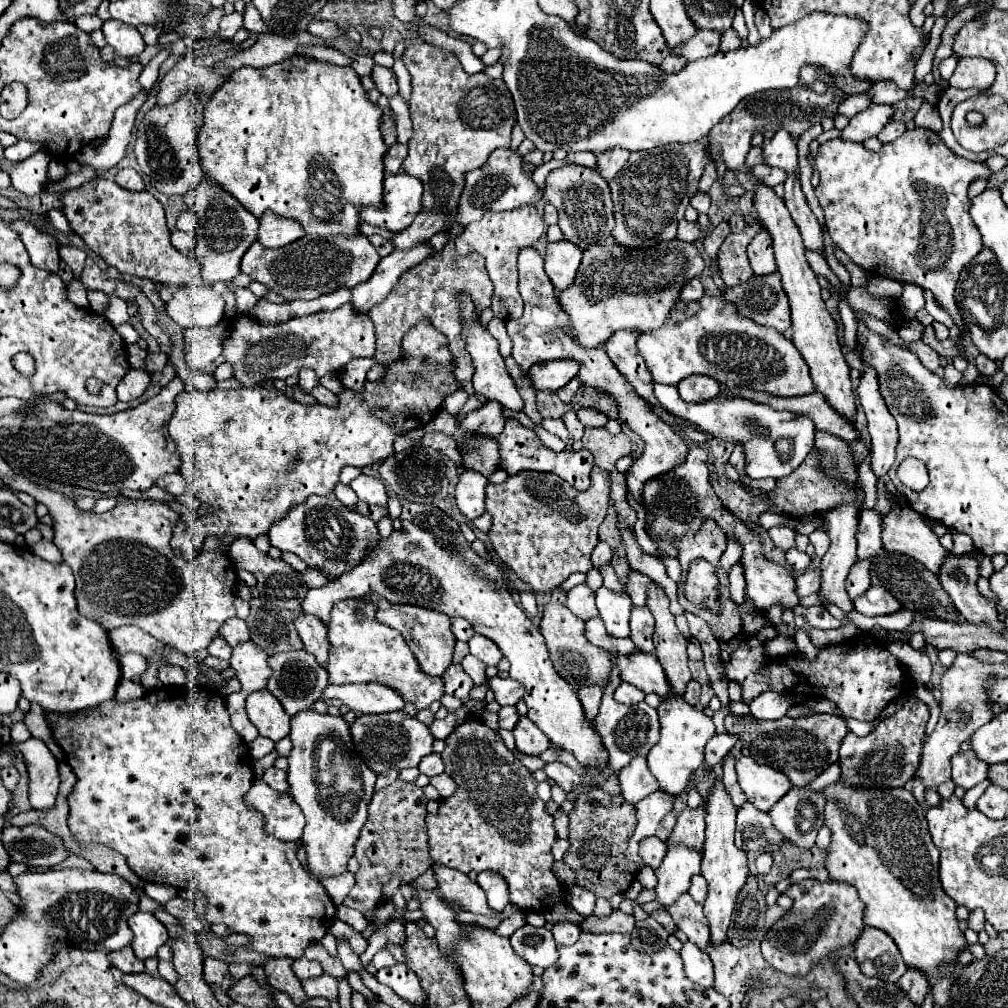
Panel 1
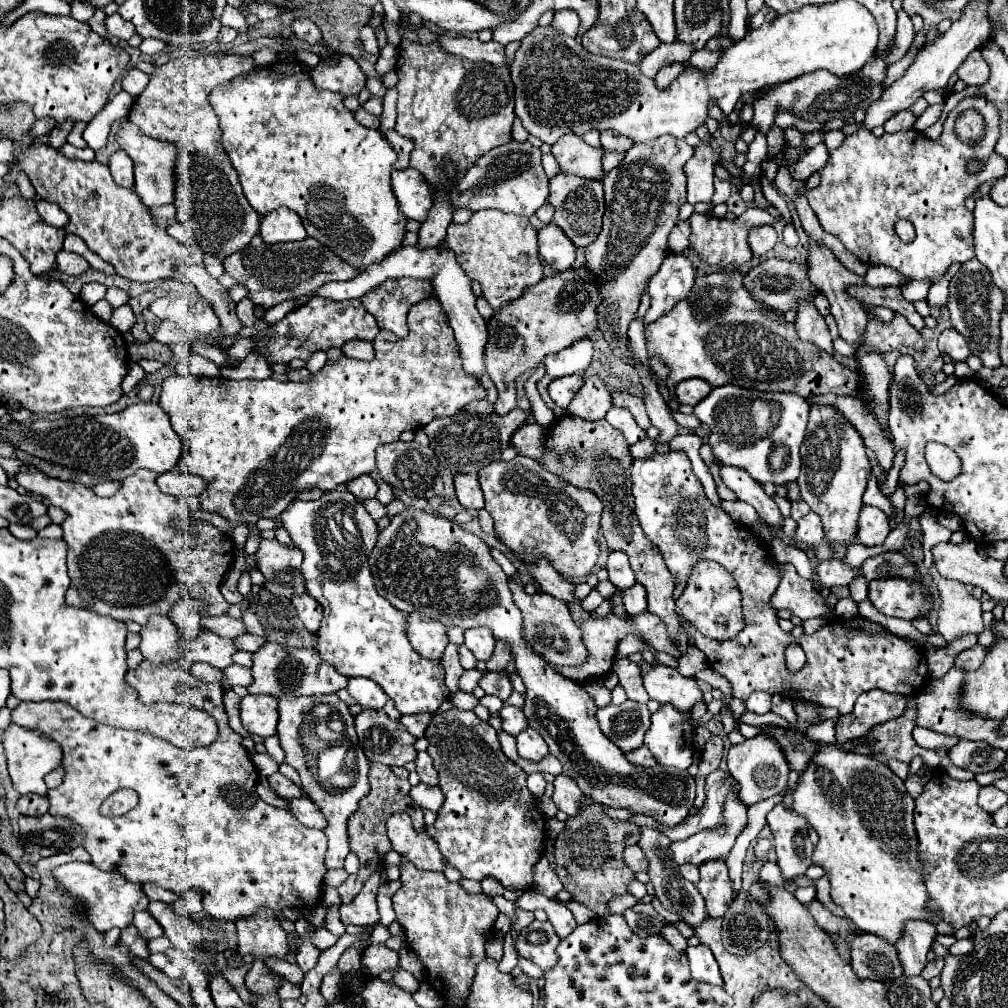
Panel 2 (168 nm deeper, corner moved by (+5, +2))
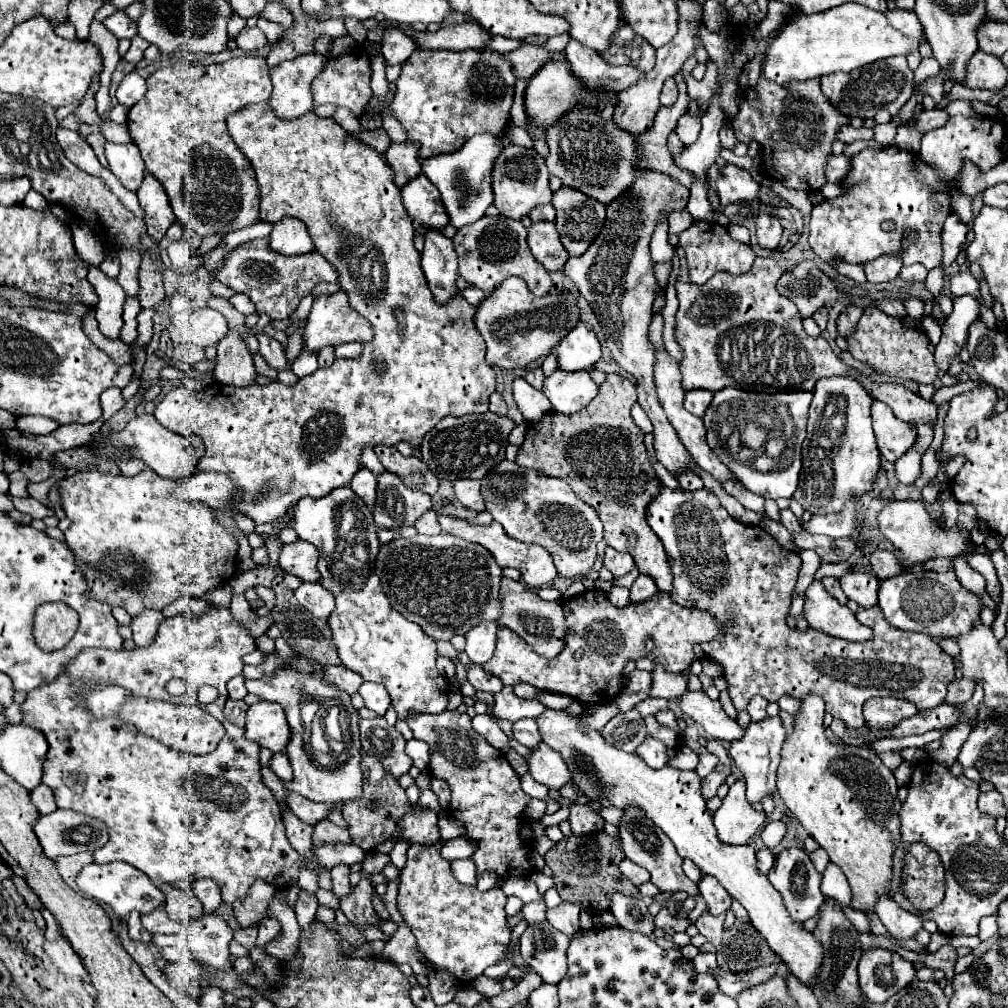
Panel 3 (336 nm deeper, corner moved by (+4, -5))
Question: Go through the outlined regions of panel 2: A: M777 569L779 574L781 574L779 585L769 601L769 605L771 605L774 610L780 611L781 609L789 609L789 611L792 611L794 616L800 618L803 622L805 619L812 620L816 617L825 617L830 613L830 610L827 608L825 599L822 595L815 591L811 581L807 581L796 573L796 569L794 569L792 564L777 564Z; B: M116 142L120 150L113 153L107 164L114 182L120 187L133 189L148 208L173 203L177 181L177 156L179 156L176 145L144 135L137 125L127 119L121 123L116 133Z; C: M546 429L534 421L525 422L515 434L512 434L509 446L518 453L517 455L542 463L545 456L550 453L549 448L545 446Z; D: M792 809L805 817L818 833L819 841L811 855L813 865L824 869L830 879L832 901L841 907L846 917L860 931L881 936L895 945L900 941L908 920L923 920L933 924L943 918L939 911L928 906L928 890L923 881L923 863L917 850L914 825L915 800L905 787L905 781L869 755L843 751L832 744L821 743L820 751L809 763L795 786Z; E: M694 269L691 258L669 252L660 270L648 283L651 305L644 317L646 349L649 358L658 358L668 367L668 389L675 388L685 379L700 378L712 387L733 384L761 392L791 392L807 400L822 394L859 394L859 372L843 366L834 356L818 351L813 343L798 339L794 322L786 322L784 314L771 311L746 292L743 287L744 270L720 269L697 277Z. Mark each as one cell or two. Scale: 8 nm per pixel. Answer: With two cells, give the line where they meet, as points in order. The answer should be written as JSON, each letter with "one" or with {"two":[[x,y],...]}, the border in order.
{"A":"one","B":{"two":[[120,150],[132,161],[133,188]]},"C":"one","D":"one","E":{"two":[[697,277],[692,284],[692,288],[683,298],[671,309],[645,326]]}}

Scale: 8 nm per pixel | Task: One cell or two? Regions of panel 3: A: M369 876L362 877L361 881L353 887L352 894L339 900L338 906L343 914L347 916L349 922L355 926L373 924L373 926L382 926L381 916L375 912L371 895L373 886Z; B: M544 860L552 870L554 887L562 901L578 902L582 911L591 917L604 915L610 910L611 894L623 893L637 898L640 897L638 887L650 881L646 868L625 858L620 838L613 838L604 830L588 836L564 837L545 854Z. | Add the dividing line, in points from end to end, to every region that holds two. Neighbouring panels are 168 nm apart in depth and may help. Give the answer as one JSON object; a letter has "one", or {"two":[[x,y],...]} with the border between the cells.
{"A":"one","B":{"two":[[625,858],[618,864],[618,867],[622,873],[638,886]]}}

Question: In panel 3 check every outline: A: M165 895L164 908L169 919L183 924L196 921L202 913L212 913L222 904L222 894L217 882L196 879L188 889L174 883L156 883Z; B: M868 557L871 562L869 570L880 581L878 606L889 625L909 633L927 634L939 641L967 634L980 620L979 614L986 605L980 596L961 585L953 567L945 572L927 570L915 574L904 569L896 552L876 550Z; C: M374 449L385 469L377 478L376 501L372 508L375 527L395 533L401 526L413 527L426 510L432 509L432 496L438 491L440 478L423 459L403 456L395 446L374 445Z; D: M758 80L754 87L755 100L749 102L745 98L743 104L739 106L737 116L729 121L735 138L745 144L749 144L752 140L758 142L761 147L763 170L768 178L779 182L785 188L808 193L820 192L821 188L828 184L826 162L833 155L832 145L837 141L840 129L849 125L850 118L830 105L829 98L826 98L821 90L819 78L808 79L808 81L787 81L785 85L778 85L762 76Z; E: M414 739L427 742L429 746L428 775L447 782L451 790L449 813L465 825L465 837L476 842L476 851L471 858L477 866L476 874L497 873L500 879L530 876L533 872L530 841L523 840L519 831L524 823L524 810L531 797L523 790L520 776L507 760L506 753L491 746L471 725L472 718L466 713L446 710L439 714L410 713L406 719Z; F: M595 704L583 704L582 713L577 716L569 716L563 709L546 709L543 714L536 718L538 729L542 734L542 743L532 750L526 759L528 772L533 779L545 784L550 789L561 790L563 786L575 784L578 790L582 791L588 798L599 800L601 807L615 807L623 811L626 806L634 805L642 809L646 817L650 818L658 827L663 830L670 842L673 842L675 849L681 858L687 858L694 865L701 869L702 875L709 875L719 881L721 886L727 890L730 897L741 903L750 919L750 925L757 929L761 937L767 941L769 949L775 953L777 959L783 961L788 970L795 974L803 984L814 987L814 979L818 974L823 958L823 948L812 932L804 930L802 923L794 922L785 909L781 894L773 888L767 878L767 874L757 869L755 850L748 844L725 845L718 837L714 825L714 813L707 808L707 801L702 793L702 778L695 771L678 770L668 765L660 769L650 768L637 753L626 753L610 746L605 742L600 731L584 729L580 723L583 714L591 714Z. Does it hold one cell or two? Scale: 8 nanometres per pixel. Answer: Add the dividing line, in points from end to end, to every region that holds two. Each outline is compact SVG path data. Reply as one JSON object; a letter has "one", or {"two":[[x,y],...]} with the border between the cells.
{"A":{"two":[[191,886],[193,894],[201,903],[201,908],[204,912]]},"B":{"two":[[906,569],[901,573],[896,573],[880,581]]},"C":{"two":[[385,470],[392,471],[407,486],[421,489],[431,497]]},"D":"one","E":"one","F":{"two":[[542,743],[552,747],[560,755],[573,781]]}}

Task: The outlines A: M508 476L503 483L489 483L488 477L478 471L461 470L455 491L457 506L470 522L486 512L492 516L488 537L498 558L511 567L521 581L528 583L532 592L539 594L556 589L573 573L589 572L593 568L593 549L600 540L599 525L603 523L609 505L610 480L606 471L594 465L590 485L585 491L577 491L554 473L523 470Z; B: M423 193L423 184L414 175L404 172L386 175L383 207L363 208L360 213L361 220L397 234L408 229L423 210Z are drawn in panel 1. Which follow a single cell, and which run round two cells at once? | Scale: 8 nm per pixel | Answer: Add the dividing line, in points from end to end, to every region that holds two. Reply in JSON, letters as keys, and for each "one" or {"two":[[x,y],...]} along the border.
{"A":{"two":[[488,482],[485,485],[484,496],[486,511]]},"B":"one"}

